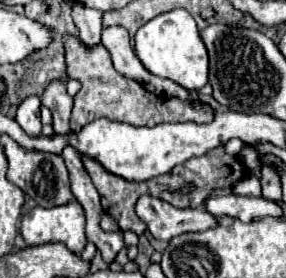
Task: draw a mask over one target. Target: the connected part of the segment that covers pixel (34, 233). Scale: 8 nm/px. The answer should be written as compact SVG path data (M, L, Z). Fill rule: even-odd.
M76 201L52 209L34 207L24 213L20 233L30 247L44 243L64 243L74 255L80 255L86 245L84 209Z

